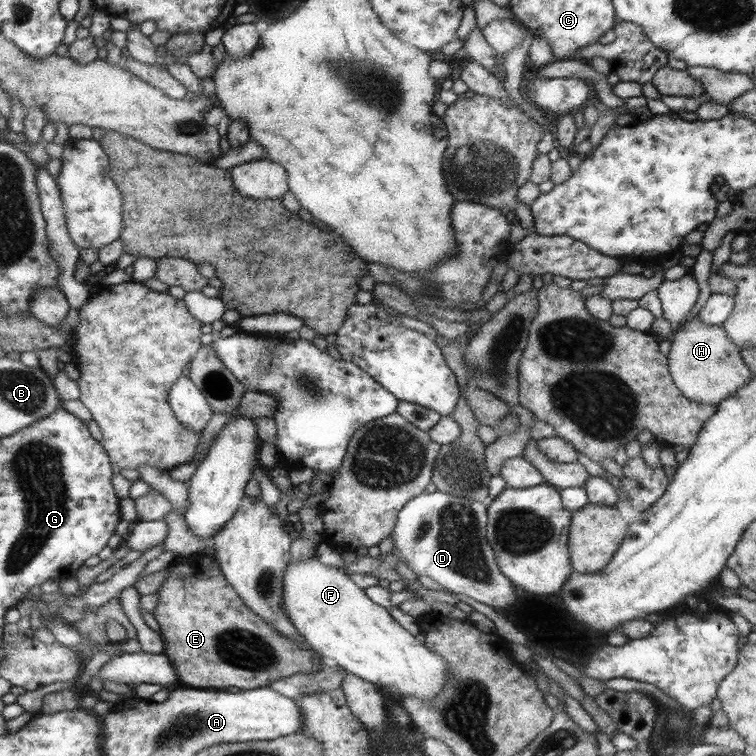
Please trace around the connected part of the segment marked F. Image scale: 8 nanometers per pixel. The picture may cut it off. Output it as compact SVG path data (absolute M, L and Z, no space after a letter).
M317 558L307 563L294 563L288 566L283 578L281 607L291 625L296 628L296 632L310 644L312 651L317 651L322 658L330 658L345 672L356 675L365 682L390 689L393 695L398 695L402 699L405 696L415 696L419 700L431 700L441 692L441 686L447 680L447 665L437 653L419 644L385 612L383 607L365 598L363 589L357 588L345 574L336 568L325 568Z

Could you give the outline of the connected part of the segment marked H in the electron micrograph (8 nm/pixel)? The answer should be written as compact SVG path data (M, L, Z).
M696 315L674 328L669 341L668 362L672 381L677 390L693 402L711 404L716 408L723 398L741 389L752 378L736 344L729 340L720 325L699 322Z

